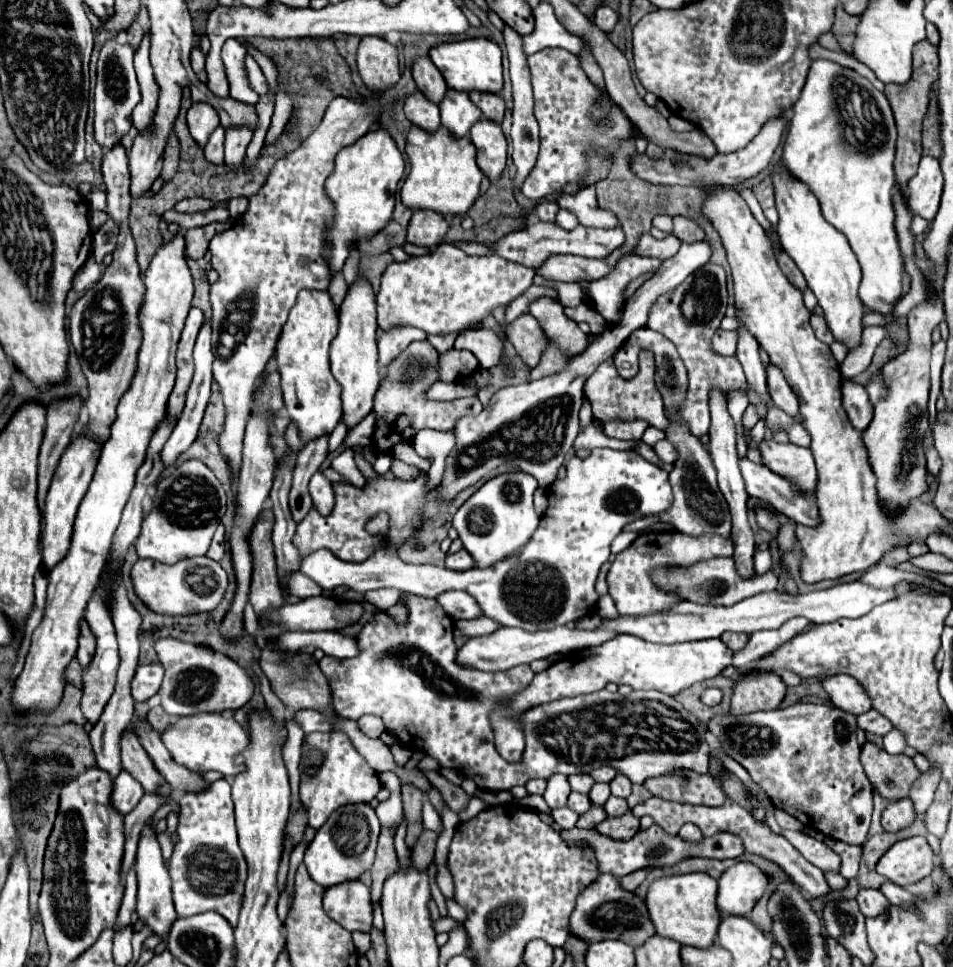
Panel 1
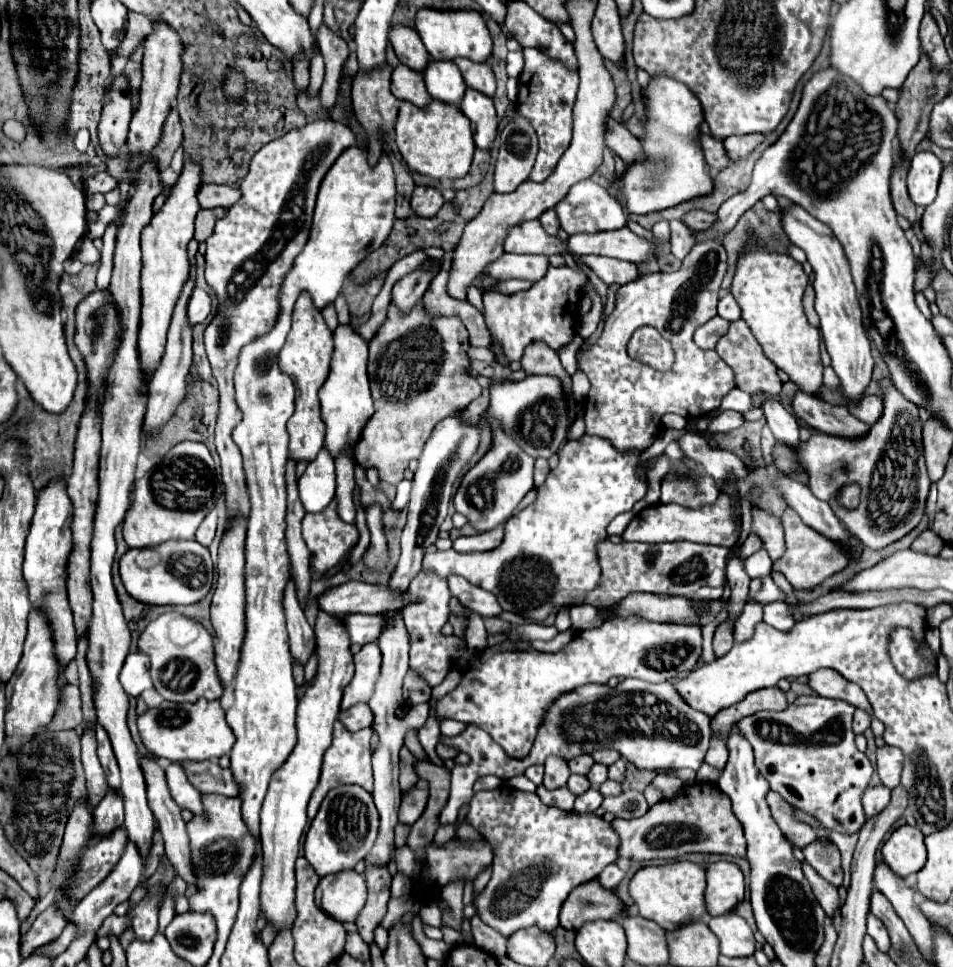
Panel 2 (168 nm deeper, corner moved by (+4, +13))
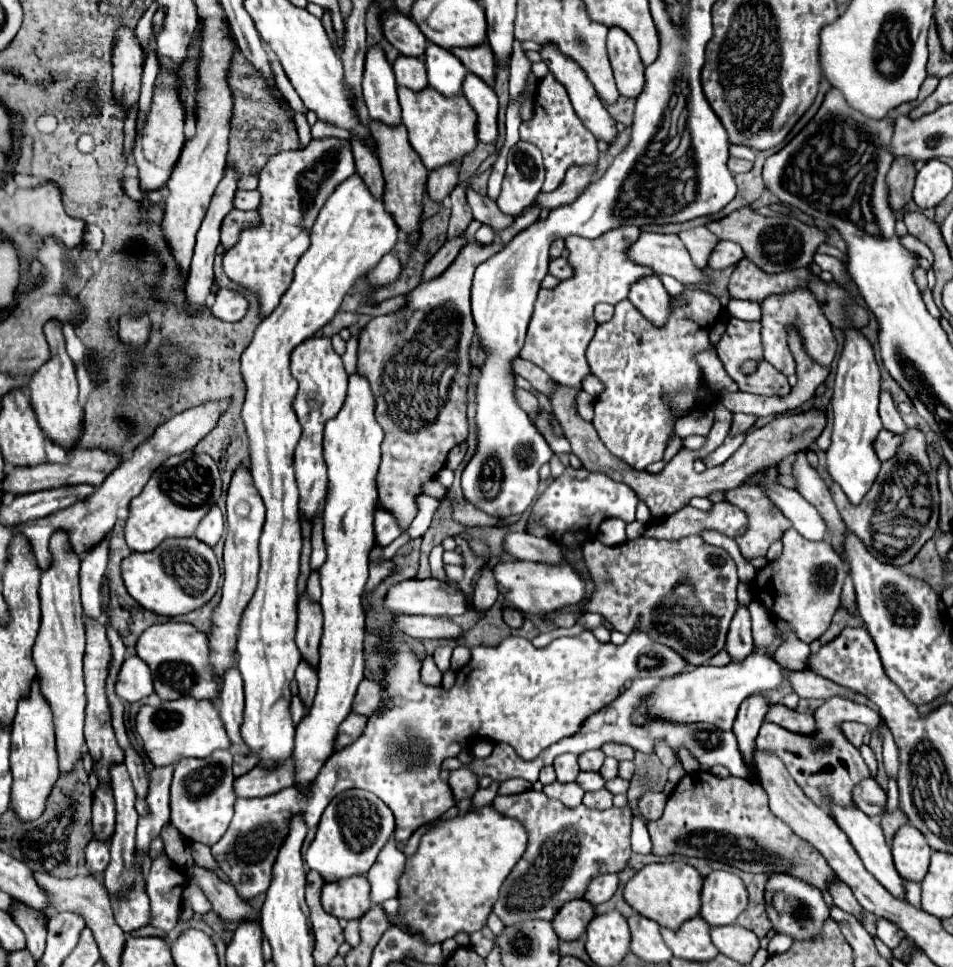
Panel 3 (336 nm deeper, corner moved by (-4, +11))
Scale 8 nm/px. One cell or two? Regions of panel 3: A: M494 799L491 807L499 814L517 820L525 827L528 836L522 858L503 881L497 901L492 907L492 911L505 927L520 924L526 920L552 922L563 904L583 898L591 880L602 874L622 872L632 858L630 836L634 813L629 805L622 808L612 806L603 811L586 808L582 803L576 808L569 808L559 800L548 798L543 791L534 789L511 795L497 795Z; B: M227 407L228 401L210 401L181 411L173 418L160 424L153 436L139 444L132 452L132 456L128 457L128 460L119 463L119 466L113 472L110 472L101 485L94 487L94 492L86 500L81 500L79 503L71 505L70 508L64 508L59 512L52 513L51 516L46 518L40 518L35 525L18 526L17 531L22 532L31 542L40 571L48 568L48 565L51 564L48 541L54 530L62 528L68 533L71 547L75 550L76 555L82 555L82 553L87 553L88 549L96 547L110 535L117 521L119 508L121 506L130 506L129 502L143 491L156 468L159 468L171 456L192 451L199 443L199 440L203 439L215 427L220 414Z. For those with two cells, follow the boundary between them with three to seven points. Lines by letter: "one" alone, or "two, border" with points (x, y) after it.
A: one
B: one

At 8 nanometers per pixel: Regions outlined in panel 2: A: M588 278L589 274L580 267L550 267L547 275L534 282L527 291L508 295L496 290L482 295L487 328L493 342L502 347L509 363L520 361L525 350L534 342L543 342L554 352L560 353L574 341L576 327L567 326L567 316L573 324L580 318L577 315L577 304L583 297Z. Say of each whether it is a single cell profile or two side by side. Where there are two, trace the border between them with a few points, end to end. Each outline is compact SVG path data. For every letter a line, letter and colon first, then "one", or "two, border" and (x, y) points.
A: one

